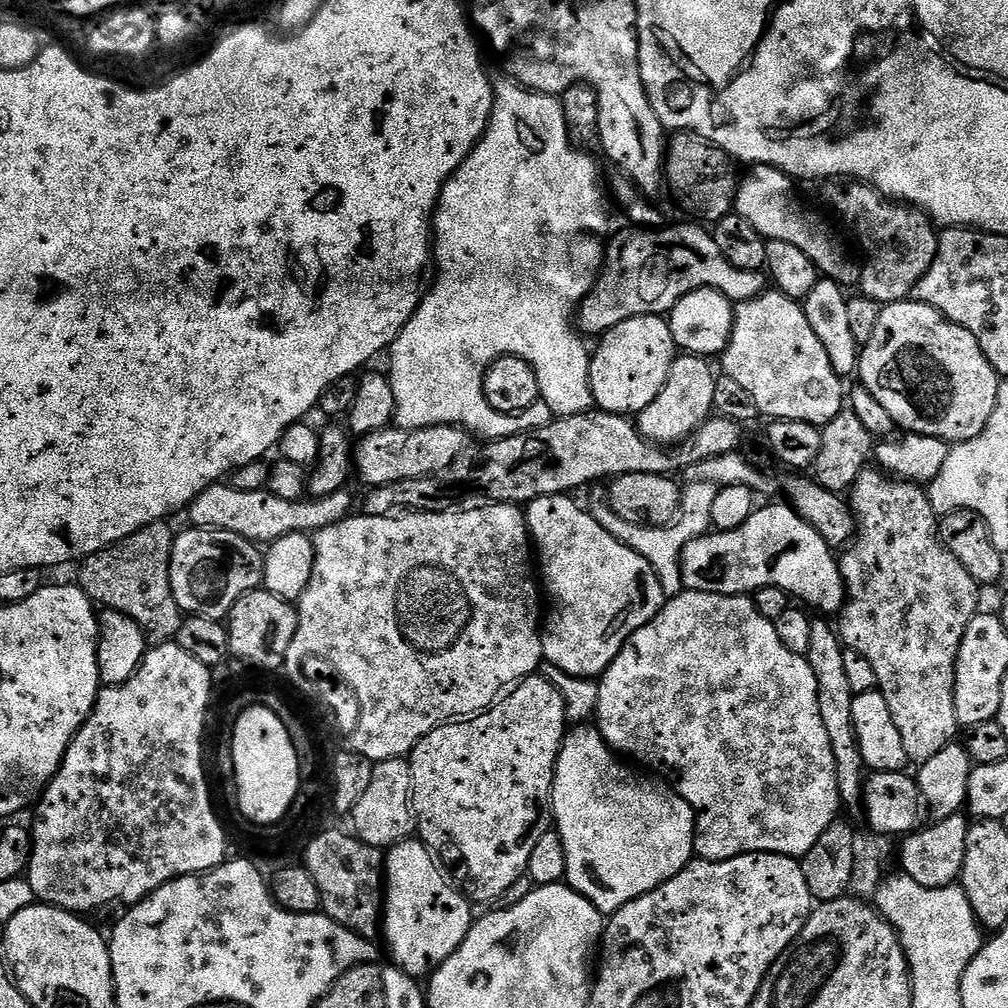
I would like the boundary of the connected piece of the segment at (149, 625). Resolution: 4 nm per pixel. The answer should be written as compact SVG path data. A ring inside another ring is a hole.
M161 522L146 526L109 548L83 557L78 564L79 588L97 605L134 618L149 641L156 644L175 641L185 621L170 586L170 558L176 541L176 532L170 525Z

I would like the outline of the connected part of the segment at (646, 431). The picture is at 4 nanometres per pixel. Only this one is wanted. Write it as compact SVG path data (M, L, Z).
M677 355L658 398L654 398L654 402L642 409L634 420L641 434L648 437L653 444L678 446L713 415L717 373L712 372L708 364L711 363L702 356Z

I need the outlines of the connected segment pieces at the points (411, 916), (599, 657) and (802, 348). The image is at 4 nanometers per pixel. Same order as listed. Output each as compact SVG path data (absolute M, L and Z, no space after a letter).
M416 838L394 844L386 852L382 936L388 939L391 963L408 976L417 978L427 977L440 968L442 962L462 946L474 923L469 898L440 873L431 855L435 856L428 845Z
M571 495L543 496L531 500L526 506L528 530L532 537L535 555L538 557L538 572L542 577L542 588L552 599L552 613L547 613L542 624L542 646L544 660L566 670L571 676L599 678L618 658L622 646L646 622L650 622L660 613L666 603L666 597L660 579L655 570L630 546L618 542L592 517L587 507L572 501Z
M768 290L756 299L741 301L735 309L736 318L734 330L731 332L727 350L722 353L722 361L724 360L724 368L722 368L722 370L725 375L732 378L734 382L740 383L751 395L753 395L754 402L757 403L763 417L768 416L767 419L770 420L778 419L810 422L816 427L823 428L830 423L839 412L843 411L844 404L842 404L842 402L844 400L845 403L846 400L846 388L844 392L842 386L842 384L844 384L843 379L833 369L832 364L830 364L830 358L828 358L826 349L823 347L822 342L820 342L813 328L810 326L810 322L807 321L804 307L799 301L790 299L789 296L783 295L779 290Z

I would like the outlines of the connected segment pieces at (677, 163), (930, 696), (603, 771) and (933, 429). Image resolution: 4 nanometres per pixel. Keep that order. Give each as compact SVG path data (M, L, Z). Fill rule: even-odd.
M693 132L671 133L664 153L664 179L667 191L672 191L684 203L689 217L700 222L715 222L733 215L736 195L740 189L741 173L736 173L737 161L726 150L714 146Z
M869 466L858 474L858 478L852 483L850 489L850 503L852 513L856 515L856 530L858 535L843 549L839 557L840 573L844 579L844 607L839 613L838 635L845 648L858 650L858 654L865 656L874 666L874 674L878 674L877 689L886 698L886 706L890 706L890 715L894 718L894 726L898 726L898 735L902 738L902 746L906 746L906 754L909 761L923 762L934 758L938 750L942 750L947 744L957 739L958 725L954 714L954 682L956 681L956 659L962 638L966 634L966 626L981 611L980 592L981 585L974 578L970 578L966 566L950 554L950 550L940 541L940 526L938 513L932 509L932 503L927 491L921 485L911 481L902 480L895 475L889 474L879 467Z
M585 722L575 725L565 735L564 744L560 748L560 756L556 759L556 776L552 779L552 815L555 831L559 832L562 838L562 846L566 850L567 883L573 890L583 894L602 914L617 912L622 906L634 902L634 898L654 890L659 884L664 884L670 878L674 878L674 874L678 874L688 865L689 860L693 859L696 847L696 811L676 793L675 788L665 783L663 779L652 774L645 774L635 767L632 767L633 769L627 768L627 766L632 767L609 748L607 742L602 738L599 728Z
M912 298L881 307L874 335L860 349L858 380L863 388L874 394L874 398L878 398L878 402L882 402L886 414L890 414L897 429L949 442L978 438L978 434L986 430L986 422L990 422L990 414L994 414L1002 383L1002 378L996 373L986 354L982 354L978 338L974 338L970 330L950 322L938 310Z

